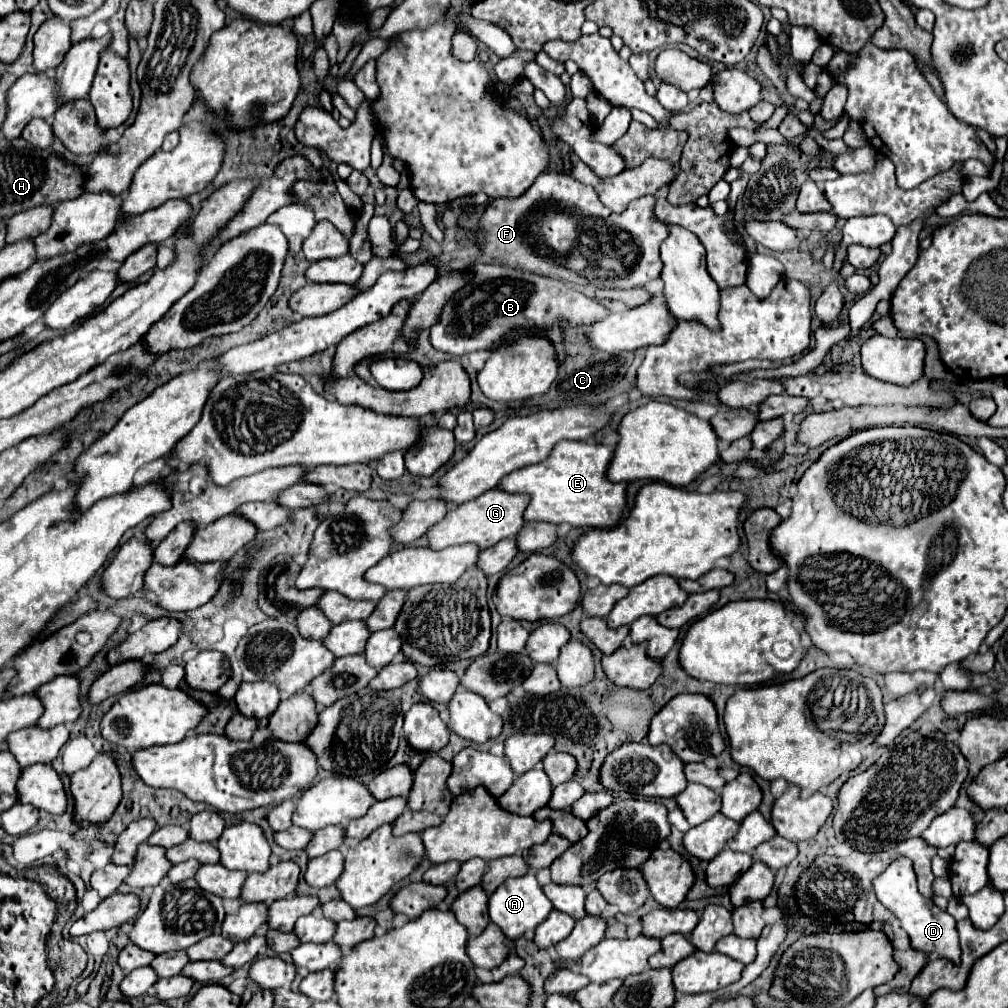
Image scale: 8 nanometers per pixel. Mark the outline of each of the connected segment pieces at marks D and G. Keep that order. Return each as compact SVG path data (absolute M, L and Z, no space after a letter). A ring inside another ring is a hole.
M895 859L875 881L873 881L877 899L895 913L895 917L901 921L901 927L911 937L911 947L917 951L923 951L925 955L937 955L943 959L953 961L955 965L961 963L961 949L959 949L959 937L955 929L955 919L937 909L931 899L923 901L923 895L917 891L917 877L913 871L911 861L907 859Z
M491 489L475 499L469 499L453 509L447 511L447 515L433 525L427 531L429 547L435 551L441 551L451 545L463 545L463 543L475 543L479 549L487 549L489 545L495 545L503 537L515 537L521 529L523 521L523 505L527 505L527 497L509 495L501 489Z

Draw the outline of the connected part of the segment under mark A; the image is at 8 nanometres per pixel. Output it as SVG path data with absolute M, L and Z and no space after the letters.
M527 873L523 877L511 877L505 883L499 885L499 889L489 897L489 919L491 923L495 923L507 939L519 939L525 931L535 929L539 923L543 923L547 919L547 915L551 913L553 905L551 901L545 897L545 893L541 891L541 885L537 883L533 873Z

